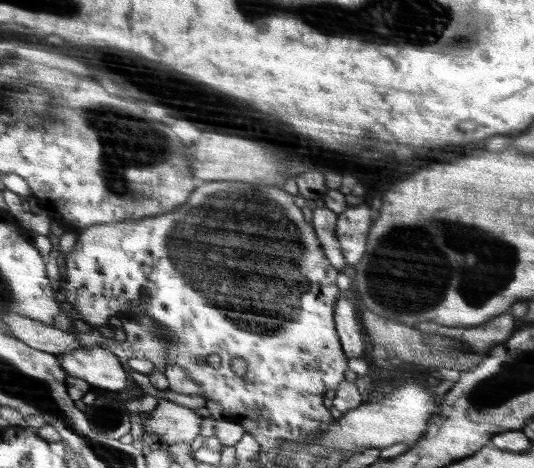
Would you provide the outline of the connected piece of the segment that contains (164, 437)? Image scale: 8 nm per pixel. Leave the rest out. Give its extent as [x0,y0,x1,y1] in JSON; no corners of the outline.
[145,398,204,445]

